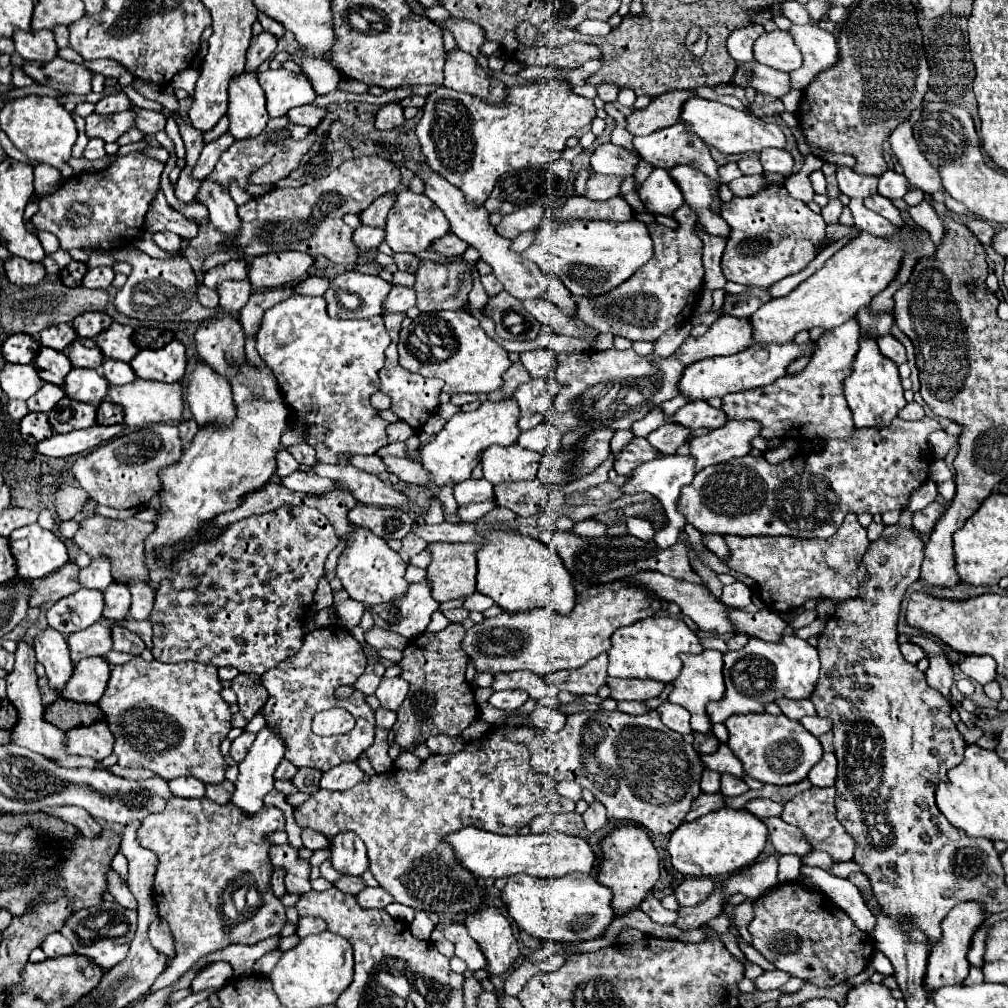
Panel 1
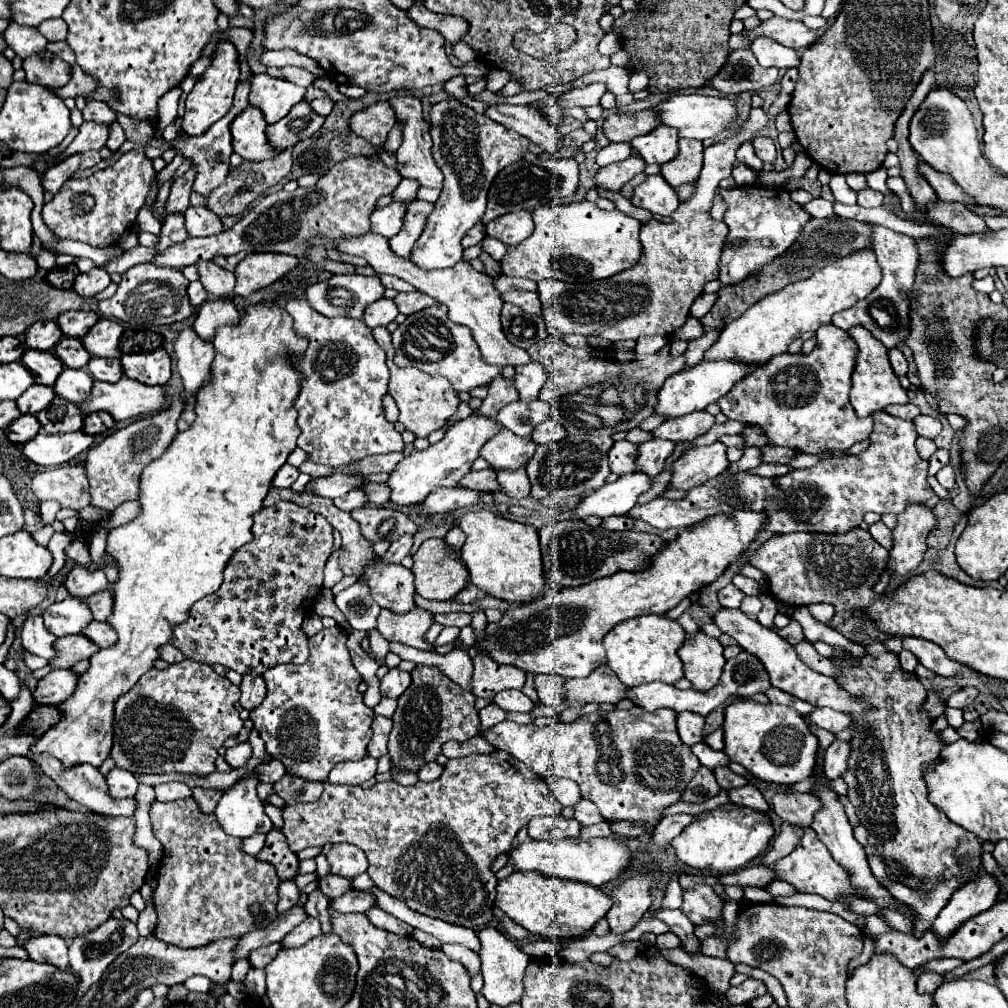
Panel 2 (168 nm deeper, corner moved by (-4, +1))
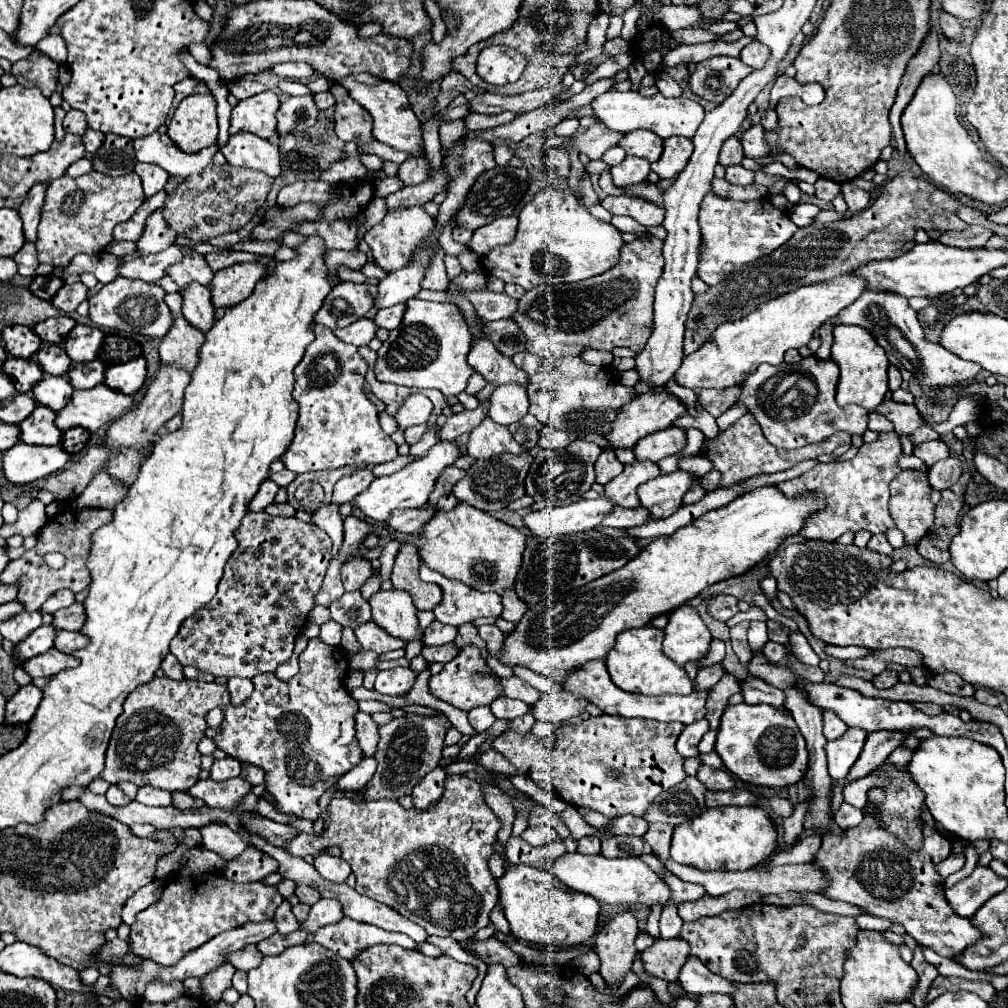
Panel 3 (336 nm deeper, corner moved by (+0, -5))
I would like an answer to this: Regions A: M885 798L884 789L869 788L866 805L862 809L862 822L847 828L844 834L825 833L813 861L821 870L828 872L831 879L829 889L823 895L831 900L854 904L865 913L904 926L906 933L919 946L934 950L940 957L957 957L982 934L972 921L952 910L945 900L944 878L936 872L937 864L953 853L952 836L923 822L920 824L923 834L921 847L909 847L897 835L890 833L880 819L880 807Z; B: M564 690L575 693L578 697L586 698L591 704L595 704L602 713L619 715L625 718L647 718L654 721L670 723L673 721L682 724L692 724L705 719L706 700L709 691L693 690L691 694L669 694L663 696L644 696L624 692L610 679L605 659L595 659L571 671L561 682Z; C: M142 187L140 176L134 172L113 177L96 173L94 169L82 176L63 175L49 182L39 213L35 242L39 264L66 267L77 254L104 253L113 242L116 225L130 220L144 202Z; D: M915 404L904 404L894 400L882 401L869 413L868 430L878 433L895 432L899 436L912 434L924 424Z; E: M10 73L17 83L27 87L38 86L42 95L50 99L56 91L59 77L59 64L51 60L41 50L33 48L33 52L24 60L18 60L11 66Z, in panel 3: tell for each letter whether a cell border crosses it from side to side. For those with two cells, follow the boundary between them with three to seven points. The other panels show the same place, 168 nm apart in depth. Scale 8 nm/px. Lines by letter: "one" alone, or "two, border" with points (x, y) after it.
A: one
B: one
C: one
D: two, border (873, 412), (881, 413), (890, 422), (893, 430)
E: one

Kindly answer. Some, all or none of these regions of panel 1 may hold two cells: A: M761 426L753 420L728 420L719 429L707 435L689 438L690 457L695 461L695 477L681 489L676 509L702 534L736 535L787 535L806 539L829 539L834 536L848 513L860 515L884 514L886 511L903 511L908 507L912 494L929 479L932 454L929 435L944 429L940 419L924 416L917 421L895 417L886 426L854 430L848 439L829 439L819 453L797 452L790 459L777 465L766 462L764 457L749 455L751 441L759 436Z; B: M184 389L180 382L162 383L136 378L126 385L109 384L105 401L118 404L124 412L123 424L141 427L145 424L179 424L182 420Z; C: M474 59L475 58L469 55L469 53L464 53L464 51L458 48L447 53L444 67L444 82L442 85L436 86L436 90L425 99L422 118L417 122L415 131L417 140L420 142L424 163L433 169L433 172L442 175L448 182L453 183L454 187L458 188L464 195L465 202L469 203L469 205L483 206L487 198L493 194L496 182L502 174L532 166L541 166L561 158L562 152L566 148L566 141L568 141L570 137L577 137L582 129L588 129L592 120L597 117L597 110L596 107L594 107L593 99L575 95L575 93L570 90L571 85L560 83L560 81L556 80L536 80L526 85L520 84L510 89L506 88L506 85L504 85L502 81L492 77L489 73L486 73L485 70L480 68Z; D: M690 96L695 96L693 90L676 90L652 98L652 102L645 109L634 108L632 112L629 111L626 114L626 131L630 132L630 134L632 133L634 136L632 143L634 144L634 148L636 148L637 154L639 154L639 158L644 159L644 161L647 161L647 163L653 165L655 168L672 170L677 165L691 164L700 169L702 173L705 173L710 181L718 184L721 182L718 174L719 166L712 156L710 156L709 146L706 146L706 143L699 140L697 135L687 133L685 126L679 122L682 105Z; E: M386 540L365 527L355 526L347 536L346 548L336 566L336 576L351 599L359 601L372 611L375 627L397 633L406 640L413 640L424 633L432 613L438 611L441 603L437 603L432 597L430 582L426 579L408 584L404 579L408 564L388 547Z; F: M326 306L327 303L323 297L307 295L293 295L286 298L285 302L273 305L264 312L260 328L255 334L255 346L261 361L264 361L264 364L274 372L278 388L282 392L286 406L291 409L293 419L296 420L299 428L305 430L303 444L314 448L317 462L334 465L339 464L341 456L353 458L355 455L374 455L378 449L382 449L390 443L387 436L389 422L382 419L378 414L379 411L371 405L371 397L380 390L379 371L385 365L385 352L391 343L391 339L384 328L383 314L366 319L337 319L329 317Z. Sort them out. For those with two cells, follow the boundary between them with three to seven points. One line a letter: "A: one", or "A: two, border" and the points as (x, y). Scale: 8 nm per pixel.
A: two, border (748, 455), (737, 456), (706, 466), (695, 474)
B: one
C: two, border (442, 84), (455, 91), (477, 96), (489, 103), (501, 103), (505, 99), (507, 88)
D: two, border (679, 122), (663, 126), (645, 135), (634, 136)
E: two, border (409, 584), (403, 596), (389, 602), (374, 604), (369, 608)
F: one

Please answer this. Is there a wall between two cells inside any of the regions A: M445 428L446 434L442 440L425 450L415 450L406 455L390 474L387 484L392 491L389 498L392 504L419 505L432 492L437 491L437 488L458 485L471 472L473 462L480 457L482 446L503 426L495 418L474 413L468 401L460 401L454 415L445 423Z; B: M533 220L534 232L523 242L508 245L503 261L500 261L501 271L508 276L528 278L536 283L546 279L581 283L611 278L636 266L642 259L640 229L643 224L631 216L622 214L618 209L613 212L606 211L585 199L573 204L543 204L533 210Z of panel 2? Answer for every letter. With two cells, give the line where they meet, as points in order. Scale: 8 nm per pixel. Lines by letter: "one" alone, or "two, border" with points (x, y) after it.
A: two, border (474, 413), (457, 420), (446, 428)
B: one

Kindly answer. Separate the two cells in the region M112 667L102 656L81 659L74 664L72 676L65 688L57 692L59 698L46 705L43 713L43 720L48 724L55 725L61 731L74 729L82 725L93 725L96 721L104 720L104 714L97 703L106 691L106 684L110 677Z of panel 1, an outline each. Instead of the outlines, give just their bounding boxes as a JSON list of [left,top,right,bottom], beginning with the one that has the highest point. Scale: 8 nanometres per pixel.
[[57,656,111,704],[43,698,104,732]]

